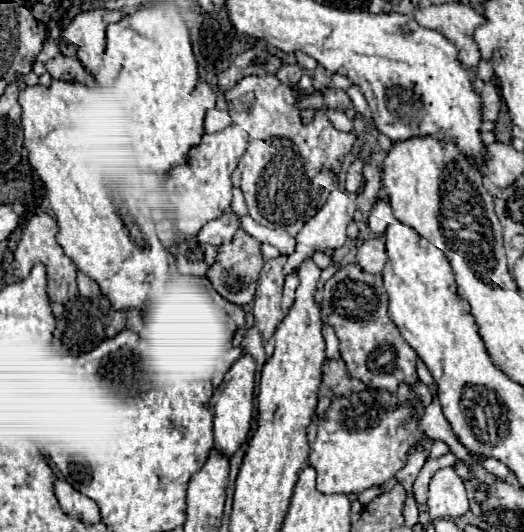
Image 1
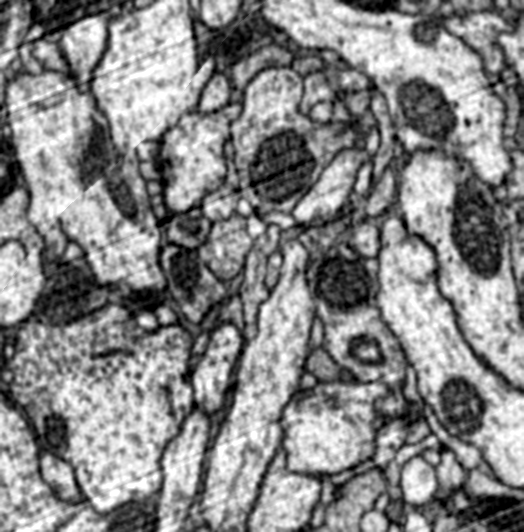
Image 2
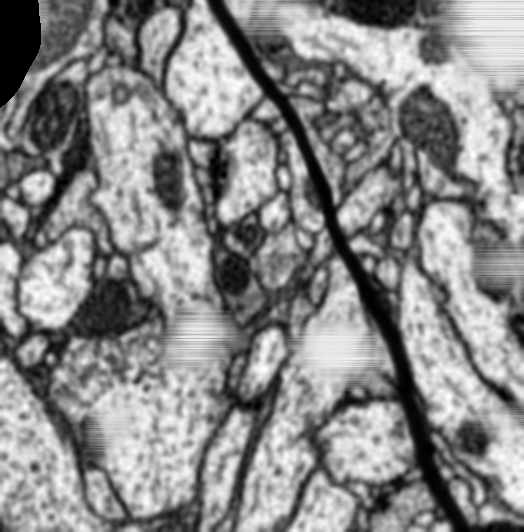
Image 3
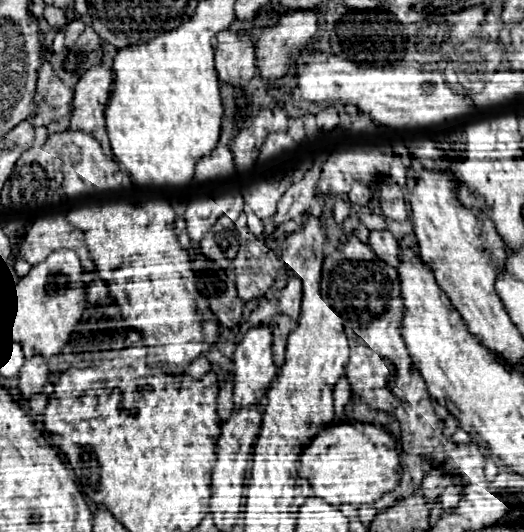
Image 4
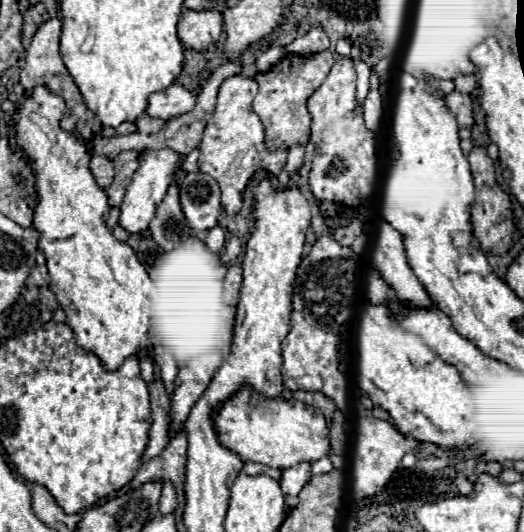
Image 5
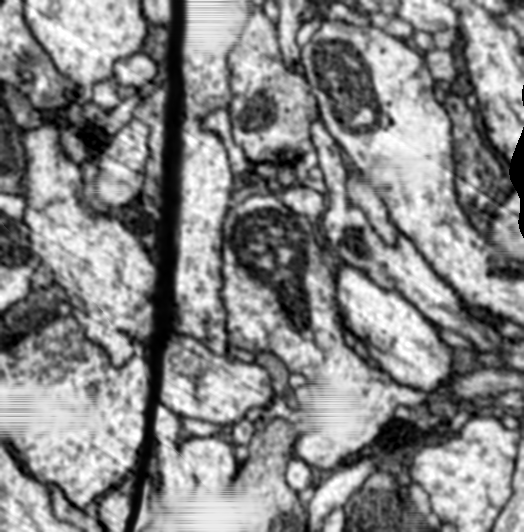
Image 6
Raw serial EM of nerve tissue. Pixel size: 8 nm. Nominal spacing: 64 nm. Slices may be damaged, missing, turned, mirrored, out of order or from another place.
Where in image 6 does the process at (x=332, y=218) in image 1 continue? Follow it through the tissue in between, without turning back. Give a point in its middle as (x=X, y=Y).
(x=272, y=103)

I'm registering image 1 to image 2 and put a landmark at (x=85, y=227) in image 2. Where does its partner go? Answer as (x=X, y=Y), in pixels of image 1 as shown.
(x=95, y=260)

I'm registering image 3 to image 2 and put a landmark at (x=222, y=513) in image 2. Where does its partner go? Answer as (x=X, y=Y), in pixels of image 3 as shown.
(x=257, y=528)

